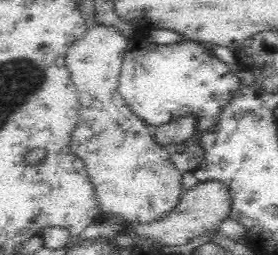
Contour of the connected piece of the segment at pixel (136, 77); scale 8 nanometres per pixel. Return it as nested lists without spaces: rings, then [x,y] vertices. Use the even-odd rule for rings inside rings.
[[[191,40],[170,44],[152,43],[152,45],[148,45],[147,49],[144,47],[138,49],[138,55],[134,51],[128,51],[125,53],[119,77],[121,96],[133,113],[144,120],[149,128],[157,128],[190,113],[198,116],[197,135],[207,130],[215,122],[218,112],[222,111],[222,106],[229,98],[229,93],[238,93],[240,86],[243,86],[240,78],[230,70],[228,64],[219,60],[200,43]]]

